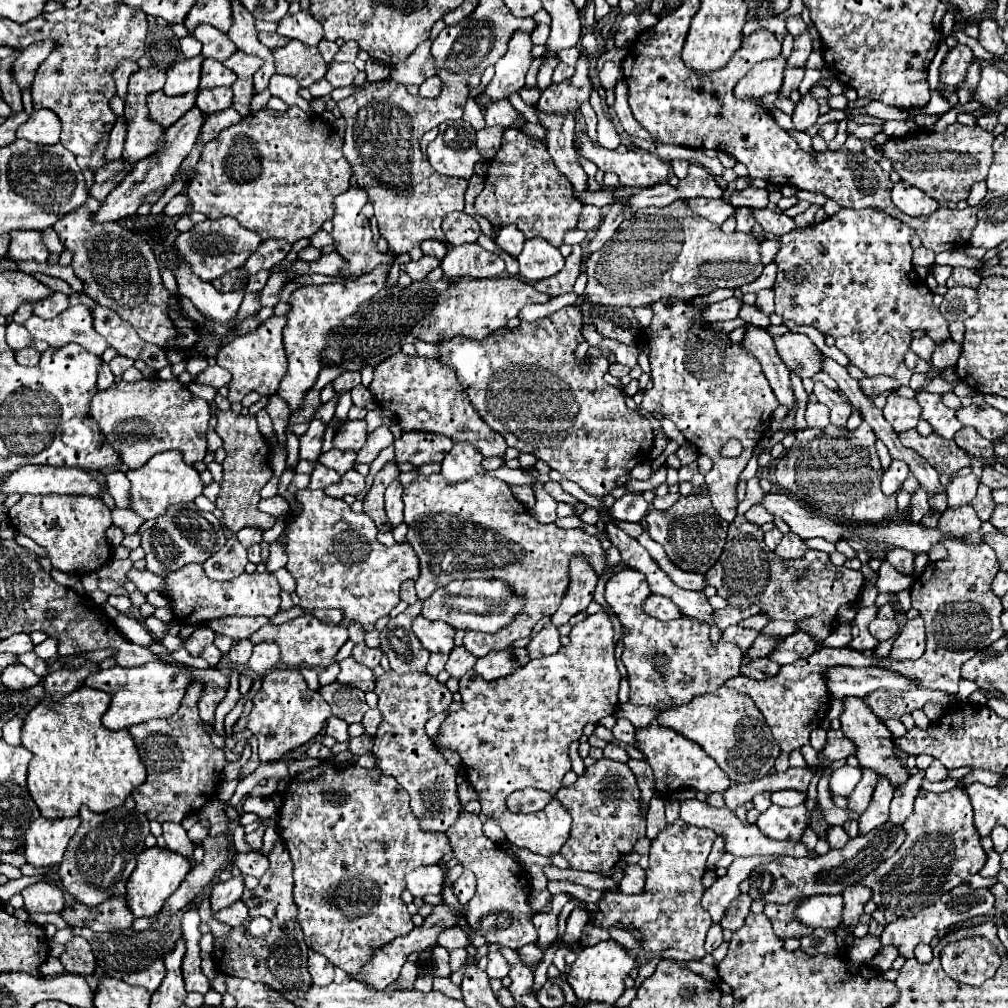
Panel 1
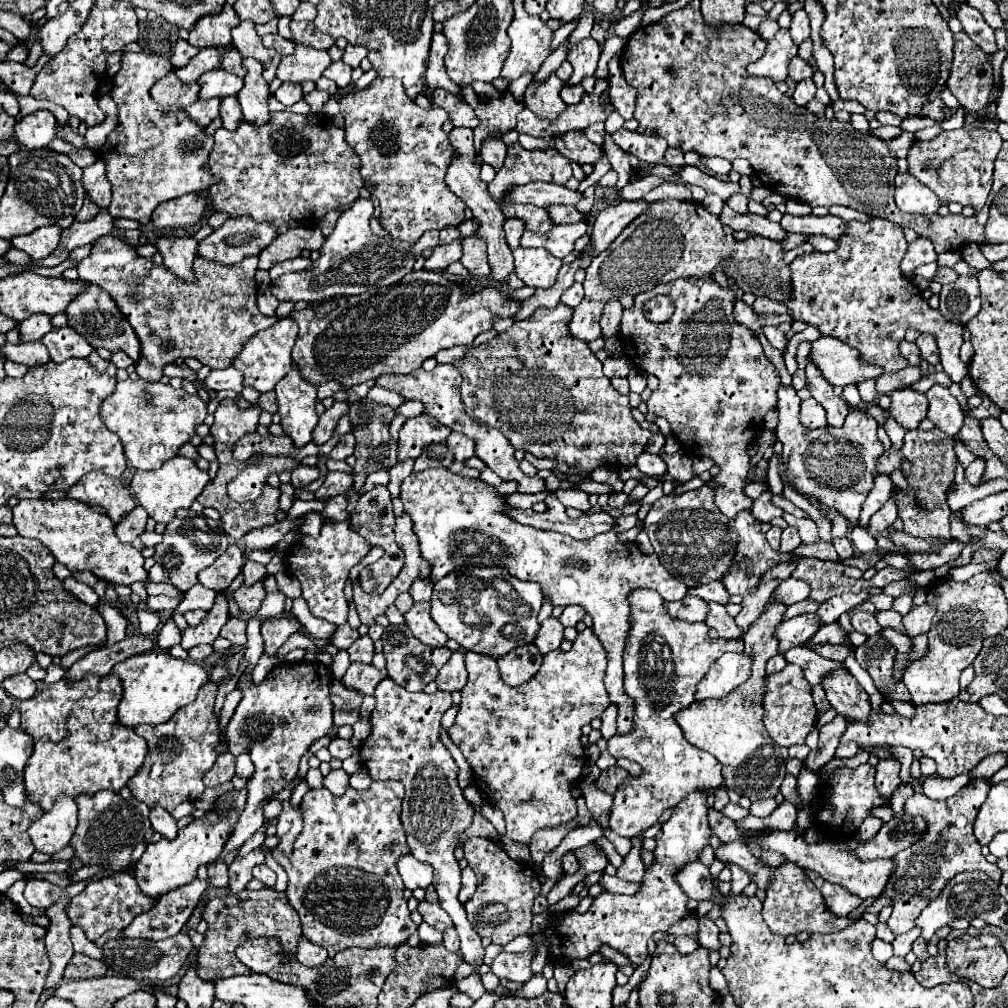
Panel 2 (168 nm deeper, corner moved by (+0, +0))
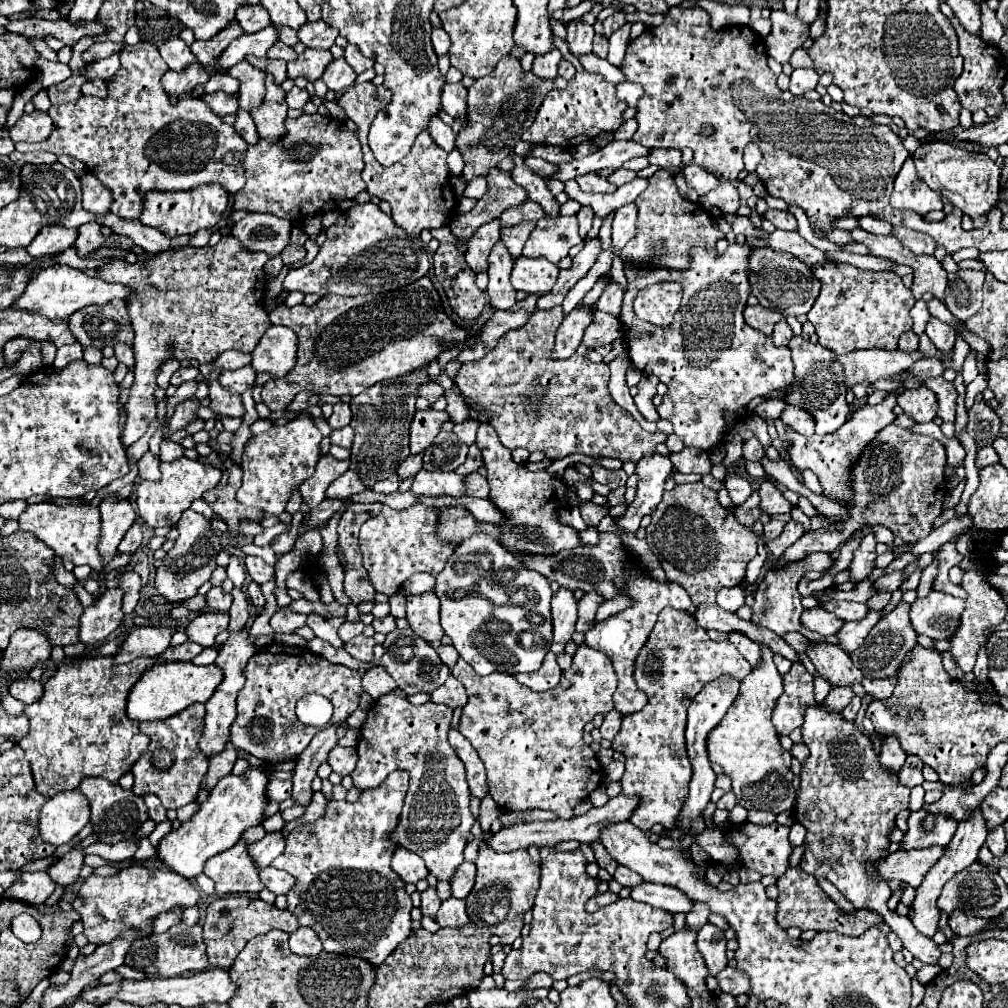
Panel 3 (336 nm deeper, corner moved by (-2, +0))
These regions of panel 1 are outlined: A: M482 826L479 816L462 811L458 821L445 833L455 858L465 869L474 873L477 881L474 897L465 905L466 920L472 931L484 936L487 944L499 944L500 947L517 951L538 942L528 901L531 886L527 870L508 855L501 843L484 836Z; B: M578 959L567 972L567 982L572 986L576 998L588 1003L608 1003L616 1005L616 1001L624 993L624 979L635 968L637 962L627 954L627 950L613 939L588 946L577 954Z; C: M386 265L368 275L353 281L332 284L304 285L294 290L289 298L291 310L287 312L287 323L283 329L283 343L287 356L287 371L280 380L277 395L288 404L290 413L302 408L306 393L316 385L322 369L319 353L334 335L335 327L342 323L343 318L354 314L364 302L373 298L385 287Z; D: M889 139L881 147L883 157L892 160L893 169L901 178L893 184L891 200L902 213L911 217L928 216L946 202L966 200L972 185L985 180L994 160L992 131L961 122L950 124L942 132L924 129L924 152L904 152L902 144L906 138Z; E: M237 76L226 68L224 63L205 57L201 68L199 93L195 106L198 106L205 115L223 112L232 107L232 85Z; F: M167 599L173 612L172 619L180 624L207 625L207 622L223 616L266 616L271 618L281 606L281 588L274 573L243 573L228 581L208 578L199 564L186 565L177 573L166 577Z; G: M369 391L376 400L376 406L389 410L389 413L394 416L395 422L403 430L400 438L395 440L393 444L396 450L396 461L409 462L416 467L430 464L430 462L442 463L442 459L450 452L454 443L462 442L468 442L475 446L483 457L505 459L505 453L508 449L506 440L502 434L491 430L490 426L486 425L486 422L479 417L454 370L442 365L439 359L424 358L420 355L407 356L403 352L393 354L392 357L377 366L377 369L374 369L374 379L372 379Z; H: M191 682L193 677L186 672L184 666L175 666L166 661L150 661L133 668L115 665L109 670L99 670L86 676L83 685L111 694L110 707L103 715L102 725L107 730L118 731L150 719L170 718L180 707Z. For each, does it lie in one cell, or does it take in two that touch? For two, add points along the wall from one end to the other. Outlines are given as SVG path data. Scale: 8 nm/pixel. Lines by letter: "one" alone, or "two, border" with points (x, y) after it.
A: one
B: one
C: one
D: two, border (901, 179), (921, 189), (940, 205)
E: two, border (230, 87), (218, 86), (199, 89)
F: one
G: two, border (403, 431), (409, 429), (433, 431), (446, 435), (454, 442)
H: one

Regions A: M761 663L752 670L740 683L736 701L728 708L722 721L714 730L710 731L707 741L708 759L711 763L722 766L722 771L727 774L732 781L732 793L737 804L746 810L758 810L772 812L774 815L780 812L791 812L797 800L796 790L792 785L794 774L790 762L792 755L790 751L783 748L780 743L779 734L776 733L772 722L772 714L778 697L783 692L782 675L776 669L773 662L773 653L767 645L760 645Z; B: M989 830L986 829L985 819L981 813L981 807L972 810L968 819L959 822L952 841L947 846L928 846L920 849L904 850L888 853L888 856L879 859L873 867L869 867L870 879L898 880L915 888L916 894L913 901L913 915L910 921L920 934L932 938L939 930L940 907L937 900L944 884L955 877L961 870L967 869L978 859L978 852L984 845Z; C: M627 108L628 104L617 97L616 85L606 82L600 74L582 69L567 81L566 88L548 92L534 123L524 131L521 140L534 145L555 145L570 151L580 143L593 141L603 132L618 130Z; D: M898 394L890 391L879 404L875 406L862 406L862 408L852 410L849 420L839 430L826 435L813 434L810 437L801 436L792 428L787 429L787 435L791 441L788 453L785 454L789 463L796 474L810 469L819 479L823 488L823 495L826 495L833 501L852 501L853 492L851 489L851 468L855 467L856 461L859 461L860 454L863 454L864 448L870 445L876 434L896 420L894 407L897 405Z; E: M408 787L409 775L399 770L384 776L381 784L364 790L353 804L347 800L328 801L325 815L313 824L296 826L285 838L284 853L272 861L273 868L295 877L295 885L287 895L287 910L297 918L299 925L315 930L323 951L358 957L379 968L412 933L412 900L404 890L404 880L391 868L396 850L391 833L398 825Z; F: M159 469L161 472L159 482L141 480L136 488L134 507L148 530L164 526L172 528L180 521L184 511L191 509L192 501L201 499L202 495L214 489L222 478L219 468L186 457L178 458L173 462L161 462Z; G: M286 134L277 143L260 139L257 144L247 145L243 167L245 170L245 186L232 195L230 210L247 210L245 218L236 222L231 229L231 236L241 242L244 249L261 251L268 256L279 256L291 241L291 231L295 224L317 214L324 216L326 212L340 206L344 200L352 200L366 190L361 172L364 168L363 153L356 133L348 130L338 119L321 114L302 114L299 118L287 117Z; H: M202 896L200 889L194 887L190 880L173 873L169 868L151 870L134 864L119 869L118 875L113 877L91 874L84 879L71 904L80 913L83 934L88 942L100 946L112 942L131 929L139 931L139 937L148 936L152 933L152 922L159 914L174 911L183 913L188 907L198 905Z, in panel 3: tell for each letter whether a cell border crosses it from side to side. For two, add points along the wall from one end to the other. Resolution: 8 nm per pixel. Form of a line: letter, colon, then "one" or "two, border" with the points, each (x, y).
A: one
B: two, border (945, 846), (944, 853), (915, 888)
C: one
D: one
E: one
F: one
G: two, border (249, 213), (273, 213), (278, 217), (288, 219), (294, 225)
H: one

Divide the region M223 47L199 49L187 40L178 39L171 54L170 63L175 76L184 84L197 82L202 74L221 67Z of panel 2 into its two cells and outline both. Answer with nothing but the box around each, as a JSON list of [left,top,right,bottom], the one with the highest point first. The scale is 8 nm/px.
[[170,39,200,69],[173,47,225,84]]

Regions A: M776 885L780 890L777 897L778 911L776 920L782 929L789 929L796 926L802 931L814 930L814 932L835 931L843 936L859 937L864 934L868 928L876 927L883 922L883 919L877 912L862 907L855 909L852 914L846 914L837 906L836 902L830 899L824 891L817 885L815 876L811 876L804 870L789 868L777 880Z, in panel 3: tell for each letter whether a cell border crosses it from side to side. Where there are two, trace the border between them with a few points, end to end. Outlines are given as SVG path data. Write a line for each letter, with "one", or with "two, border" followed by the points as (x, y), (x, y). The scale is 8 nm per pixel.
A: one

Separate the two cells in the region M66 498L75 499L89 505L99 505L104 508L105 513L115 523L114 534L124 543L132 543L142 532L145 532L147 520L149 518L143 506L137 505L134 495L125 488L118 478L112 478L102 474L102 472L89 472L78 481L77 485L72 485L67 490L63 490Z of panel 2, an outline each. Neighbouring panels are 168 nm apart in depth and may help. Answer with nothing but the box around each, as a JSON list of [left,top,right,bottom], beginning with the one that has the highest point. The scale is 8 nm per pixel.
[[63,472,137,523],[114,505,149,543]]

